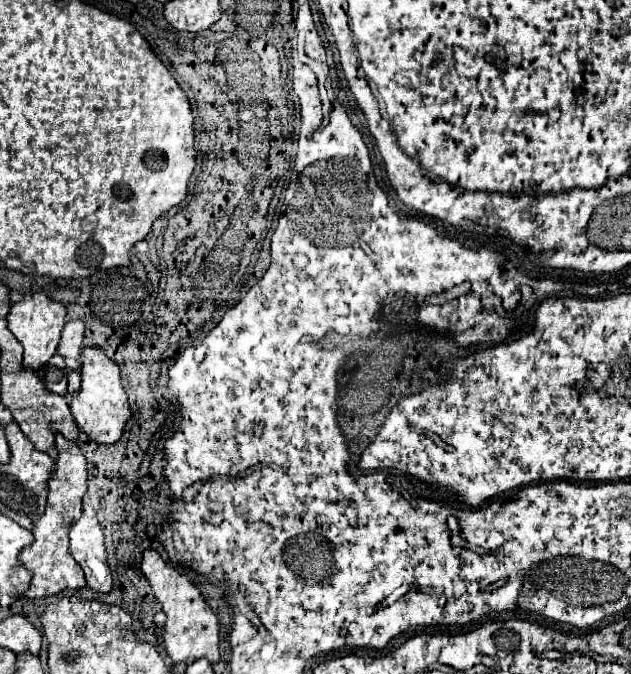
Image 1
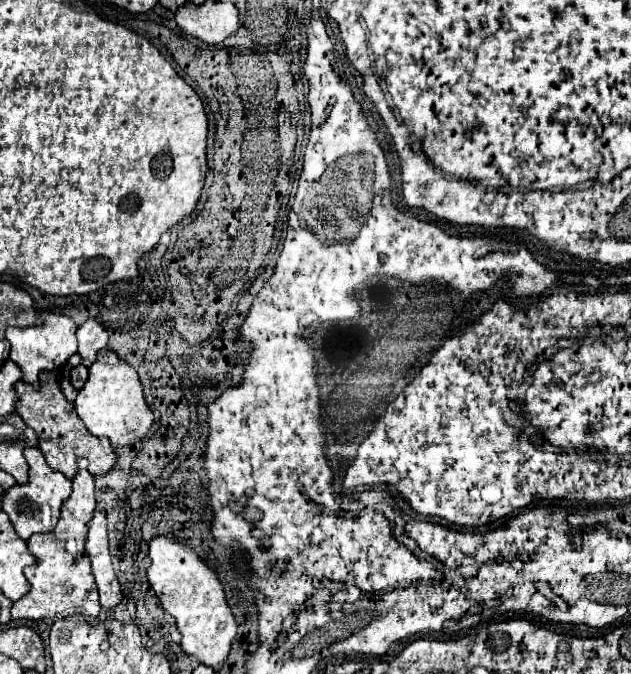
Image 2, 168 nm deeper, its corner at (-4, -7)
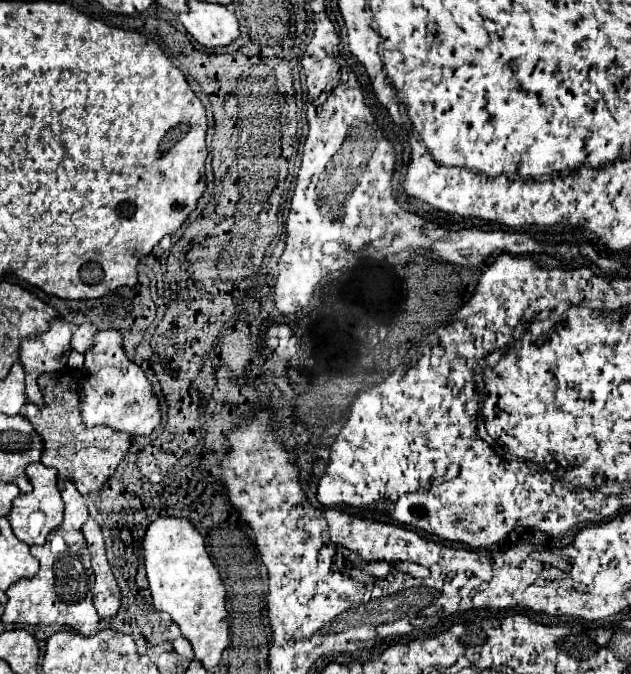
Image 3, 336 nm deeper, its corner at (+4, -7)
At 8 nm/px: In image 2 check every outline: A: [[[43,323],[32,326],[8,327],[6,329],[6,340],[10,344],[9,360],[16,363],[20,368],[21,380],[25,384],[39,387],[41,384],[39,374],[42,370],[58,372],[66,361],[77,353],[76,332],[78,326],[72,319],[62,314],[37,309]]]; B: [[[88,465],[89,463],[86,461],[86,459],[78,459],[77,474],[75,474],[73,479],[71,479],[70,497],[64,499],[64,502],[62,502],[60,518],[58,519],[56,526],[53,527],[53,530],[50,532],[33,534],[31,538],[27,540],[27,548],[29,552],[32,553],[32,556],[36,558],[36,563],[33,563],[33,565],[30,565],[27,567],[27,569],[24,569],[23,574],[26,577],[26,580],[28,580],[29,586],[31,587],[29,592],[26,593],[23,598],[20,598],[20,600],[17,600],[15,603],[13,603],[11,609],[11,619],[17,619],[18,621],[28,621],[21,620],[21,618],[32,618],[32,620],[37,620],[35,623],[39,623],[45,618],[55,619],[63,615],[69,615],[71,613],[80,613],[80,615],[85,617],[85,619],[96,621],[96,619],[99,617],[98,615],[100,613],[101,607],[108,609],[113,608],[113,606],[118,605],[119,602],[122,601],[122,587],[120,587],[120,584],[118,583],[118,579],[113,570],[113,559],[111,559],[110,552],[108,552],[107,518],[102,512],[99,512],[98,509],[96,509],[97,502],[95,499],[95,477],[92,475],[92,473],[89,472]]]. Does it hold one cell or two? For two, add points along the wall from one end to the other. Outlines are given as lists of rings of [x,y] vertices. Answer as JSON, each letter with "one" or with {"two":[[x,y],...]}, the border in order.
{"A":"one","B":{"two":[[95,508],[88,522],[84,552],[90,564],[91,576],[101,606]]}}

